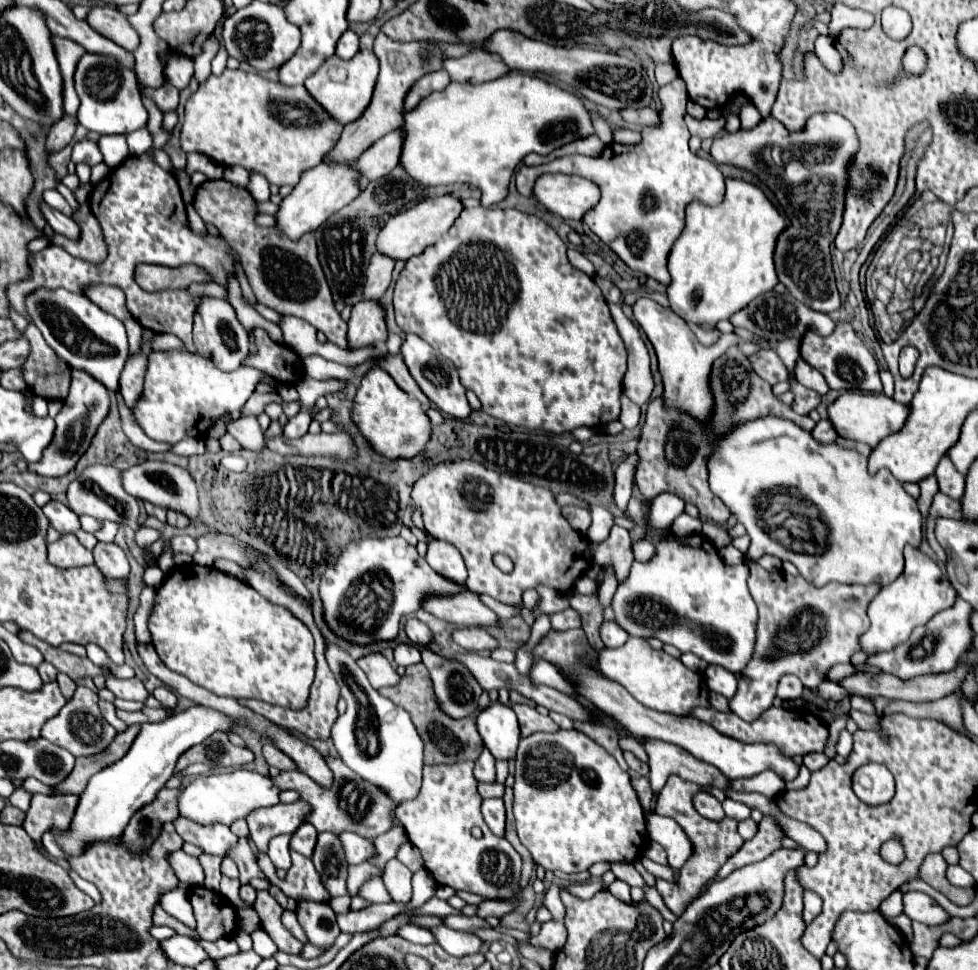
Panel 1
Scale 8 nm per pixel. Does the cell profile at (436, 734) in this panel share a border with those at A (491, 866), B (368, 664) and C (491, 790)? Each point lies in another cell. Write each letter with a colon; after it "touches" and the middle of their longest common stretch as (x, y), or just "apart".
A: touches (450, 764)
B: touches (391, 686)
C: apart

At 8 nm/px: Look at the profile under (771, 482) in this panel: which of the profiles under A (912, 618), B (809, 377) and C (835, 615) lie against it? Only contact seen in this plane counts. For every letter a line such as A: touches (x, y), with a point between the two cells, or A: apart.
A: touches (904, 564)
B: apart
C: touches (838, 582)

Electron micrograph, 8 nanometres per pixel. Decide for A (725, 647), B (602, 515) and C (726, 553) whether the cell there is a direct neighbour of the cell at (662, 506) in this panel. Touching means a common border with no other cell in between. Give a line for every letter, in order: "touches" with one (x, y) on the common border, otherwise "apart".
A: touches (652, 523)
B: apart
C: apart

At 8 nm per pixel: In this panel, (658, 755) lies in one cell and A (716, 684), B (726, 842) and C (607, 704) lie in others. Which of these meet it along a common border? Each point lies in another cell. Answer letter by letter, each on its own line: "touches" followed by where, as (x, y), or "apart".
A: apart
B: touches (682, 779)
C: touches (689, 753)

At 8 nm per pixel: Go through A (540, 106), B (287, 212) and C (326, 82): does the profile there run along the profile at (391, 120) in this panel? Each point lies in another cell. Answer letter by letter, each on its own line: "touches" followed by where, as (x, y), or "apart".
A: touches (401, 120)
B: touches (338, 163)
C: touches (372, 91)

